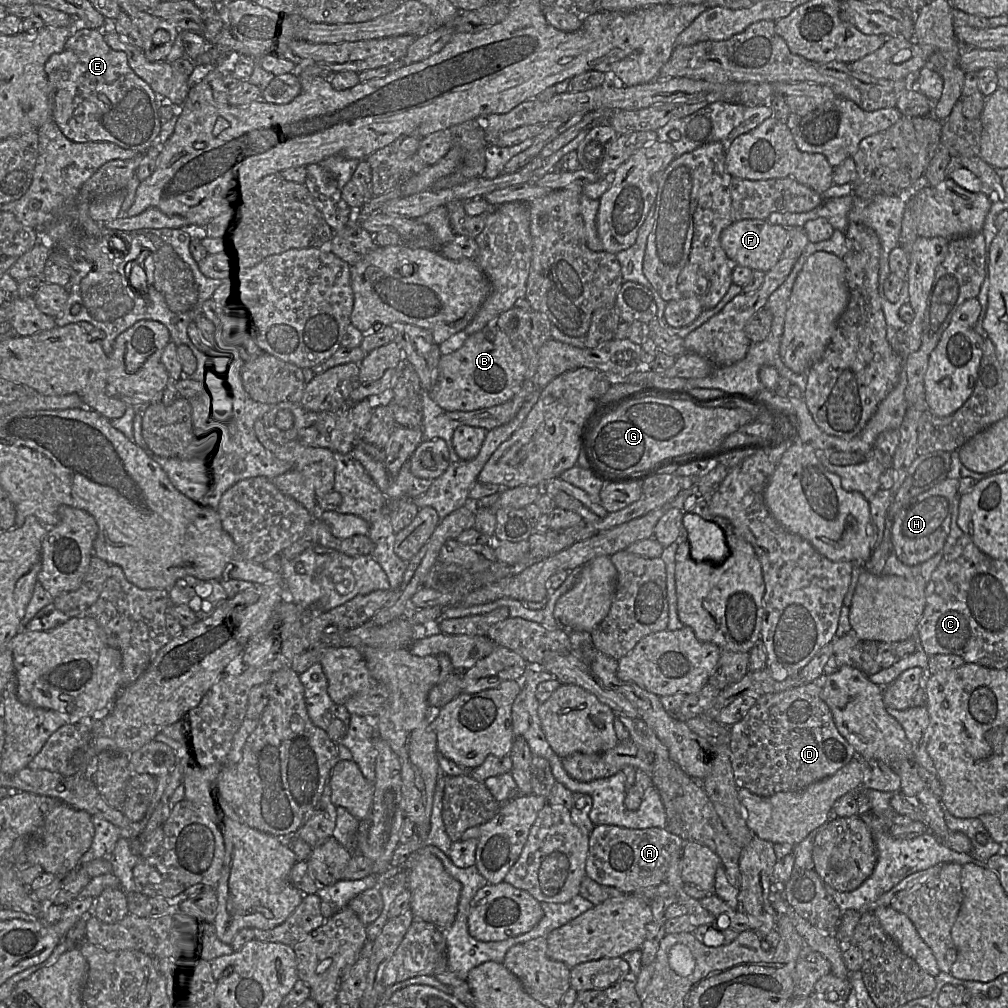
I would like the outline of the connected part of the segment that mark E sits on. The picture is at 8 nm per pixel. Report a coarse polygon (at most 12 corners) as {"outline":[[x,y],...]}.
{"outline":[[74,25],[47,60],[69,140],[141,154],[163,100],[103,30]]}

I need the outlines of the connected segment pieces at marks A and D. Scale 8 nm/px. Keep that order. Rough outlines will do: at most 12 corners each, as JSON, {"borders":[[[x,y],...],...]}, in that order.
{"borders":[[[595,825],[586,876],[624,893],[658,886],[685,841]],[[821,680],[730,726],[738,788],[798,791],[858,756]]]}

